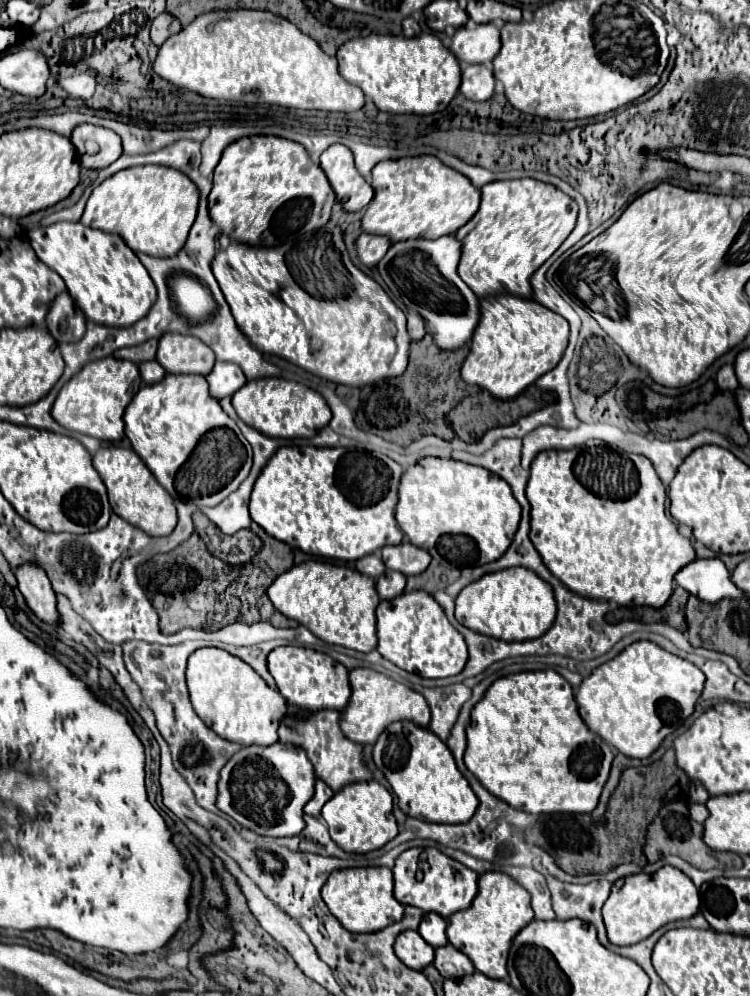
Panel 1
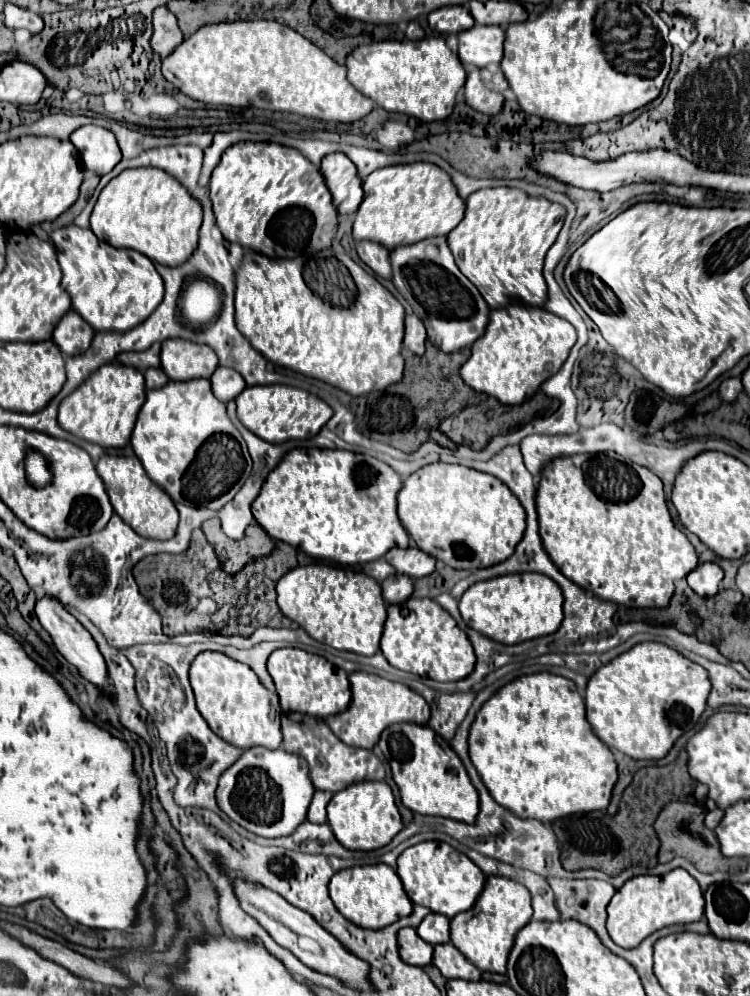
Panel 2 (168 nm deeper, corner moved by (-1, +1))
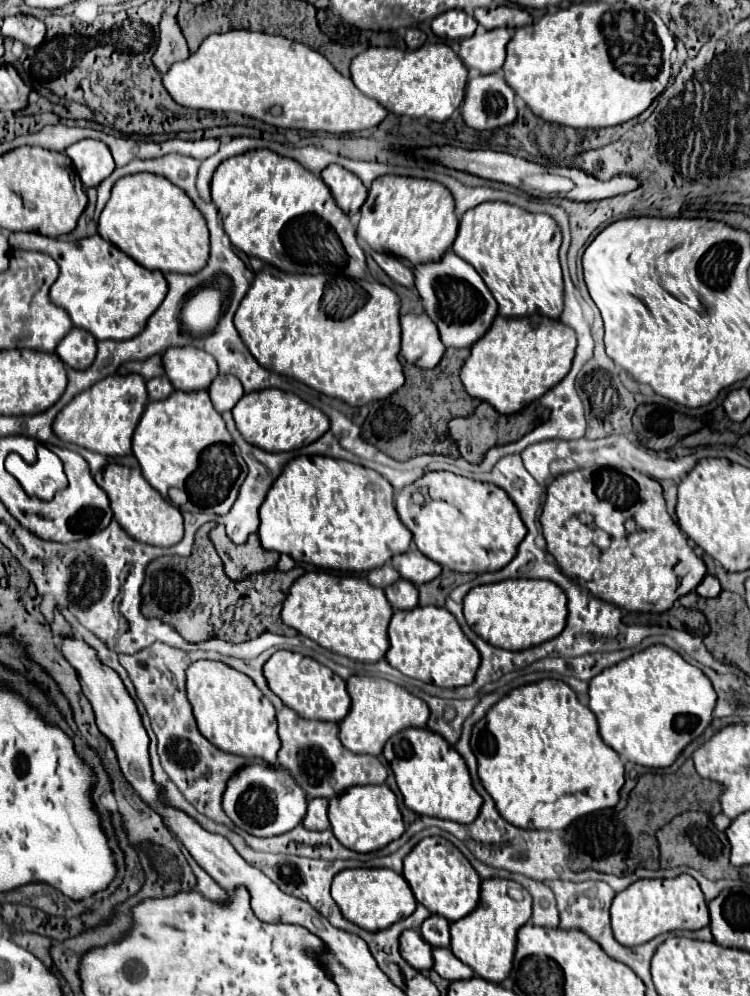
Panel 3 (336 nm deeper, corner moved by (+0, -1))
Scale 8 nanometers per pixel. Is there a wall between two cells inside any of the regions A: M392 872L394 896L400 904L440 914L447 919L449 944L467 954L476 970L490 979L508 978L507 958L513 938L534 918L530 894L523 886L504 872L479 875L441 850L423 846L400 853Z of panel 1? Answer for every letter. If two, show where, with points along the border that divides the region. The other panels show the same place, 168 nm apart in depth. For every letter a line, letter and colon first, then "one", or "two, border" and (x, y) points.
A: two, border (479, 875), (477, 879), (477, 892), (469, 905), (464, 909), (455, 911), (447, 919)

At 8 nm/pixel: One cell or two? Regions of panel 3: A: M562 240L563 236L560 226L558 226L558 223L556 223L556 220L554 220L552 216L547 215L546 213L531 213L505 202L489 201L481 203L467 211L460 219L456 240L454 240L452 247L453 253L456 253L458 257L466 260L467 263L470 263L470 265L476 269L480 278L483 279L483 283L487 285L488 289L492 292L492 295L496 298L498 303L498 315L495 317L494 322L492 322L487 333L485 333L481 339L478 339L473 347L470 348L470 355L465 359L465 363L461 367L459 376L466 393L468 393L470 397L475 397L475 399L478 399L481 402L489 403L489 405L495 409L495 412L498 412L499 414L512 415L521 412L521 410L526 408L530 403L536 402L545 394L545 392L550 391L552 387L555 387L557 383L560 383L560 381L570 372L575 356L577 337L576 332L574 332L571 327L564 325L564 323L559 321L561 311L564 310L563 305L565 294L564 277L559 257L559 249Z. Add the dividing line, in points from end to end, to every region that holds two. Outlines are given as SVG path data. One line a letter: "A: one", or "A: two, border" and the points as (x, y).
A: two, border (498, 314), (509, 317), (539, 314), (558, 320)

